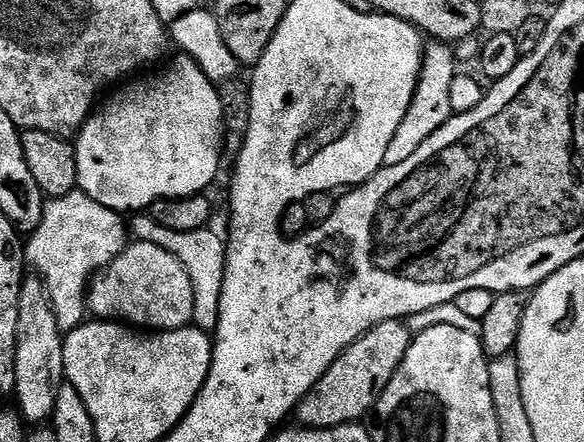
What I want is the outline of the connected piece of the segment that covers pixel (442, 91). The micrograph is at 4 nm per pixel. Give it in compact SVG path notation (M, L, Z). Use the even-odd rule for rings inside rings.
M430 41L425 47L425 59L421 65L421 75L415 88L415 96L411 100L411 108L407 108L407 116L403 116L403 124L399 124L399 132L391 140L385 157L386 166L403 164L413 153L422 146L443 124L453 117L451 108L451 80L459 73L459 61L452 45Z

